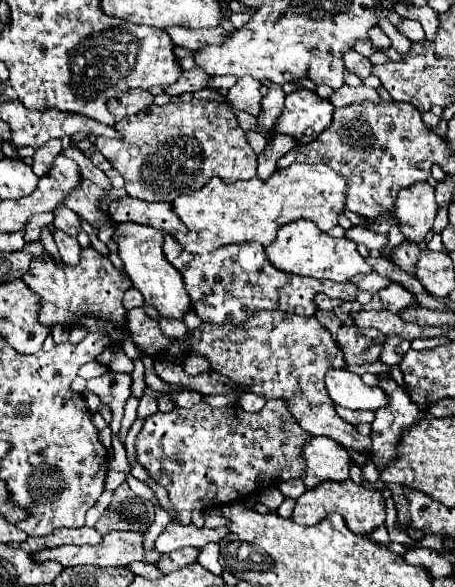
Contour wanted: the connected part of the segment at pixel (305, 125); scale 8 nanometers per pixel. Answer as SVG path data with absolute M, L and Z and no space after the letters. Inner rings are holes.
M299 88L287 94L285 108L277 120L277 132L295 136L299 142L313 142L327 126L331 126L331 114L335 106L319 98L315 92Z

